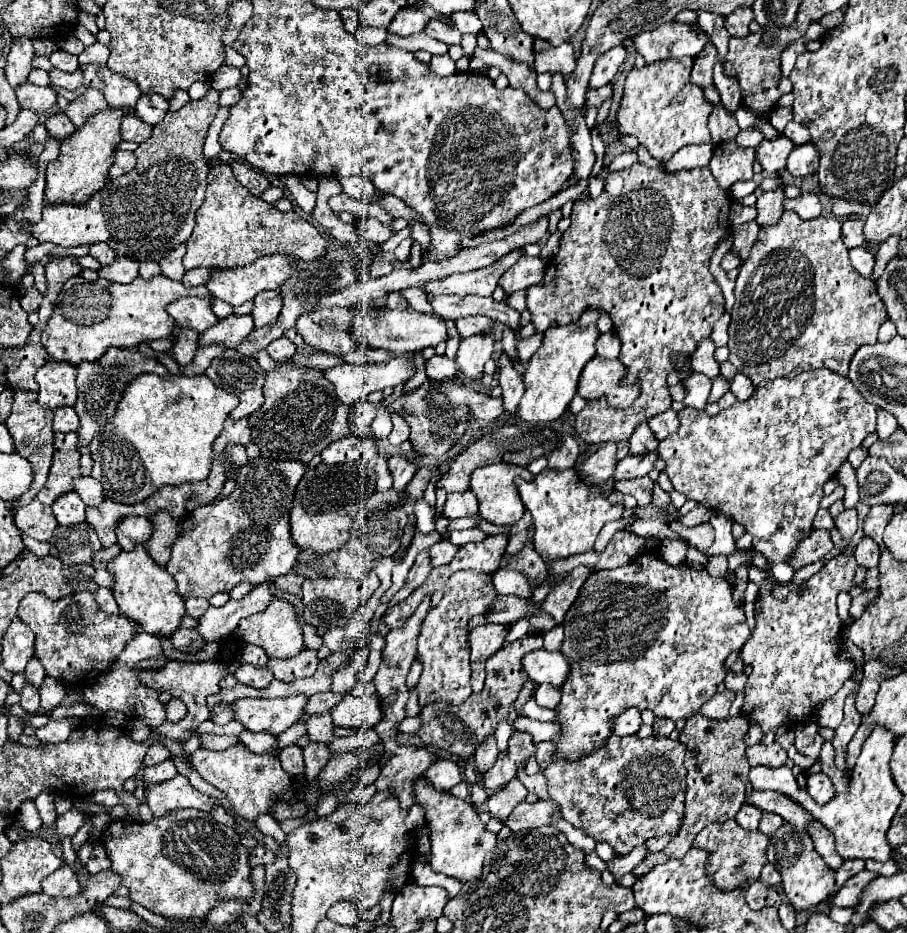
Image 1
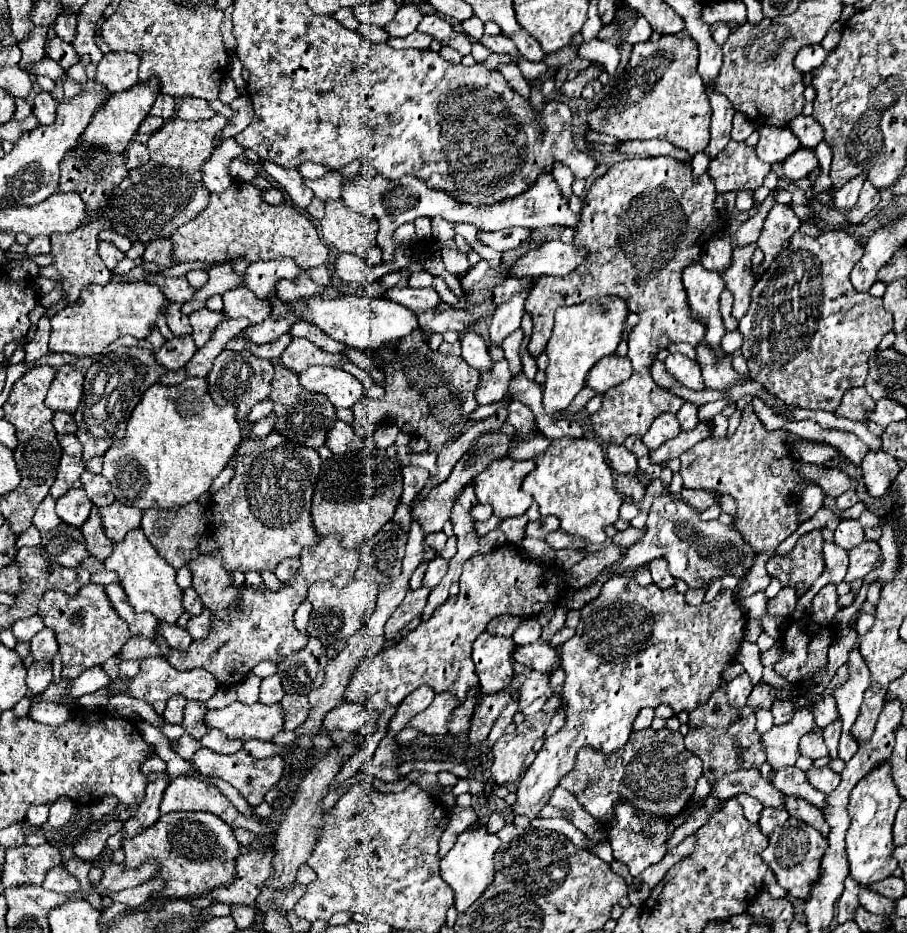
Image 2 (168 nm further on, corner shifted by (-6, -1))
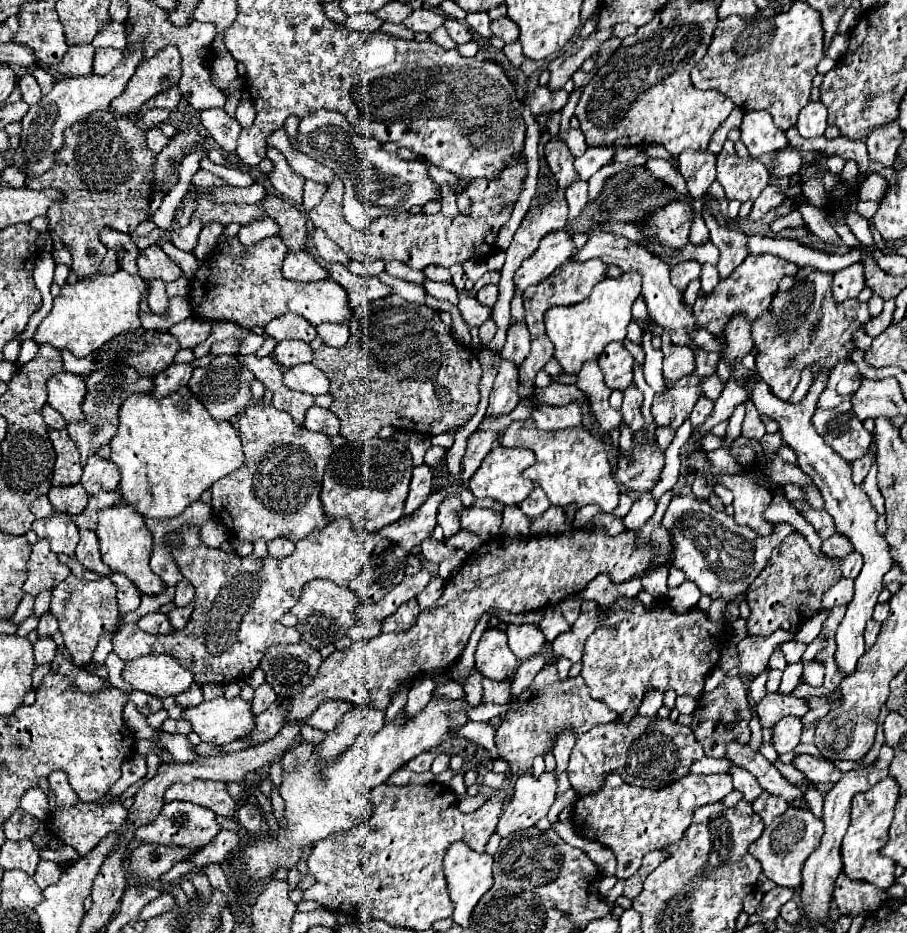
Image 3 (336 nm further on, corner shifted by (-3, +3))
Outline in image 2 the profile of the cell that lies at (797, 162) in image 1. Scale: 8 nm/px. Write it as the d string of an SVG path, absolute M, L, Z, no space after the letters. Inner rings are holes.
M800 147L794 155L790 155L784 163L784 175L788 179L804 179L810 175L810 171L814 171L818 165L818 159L814 155L812 149L804 149Z

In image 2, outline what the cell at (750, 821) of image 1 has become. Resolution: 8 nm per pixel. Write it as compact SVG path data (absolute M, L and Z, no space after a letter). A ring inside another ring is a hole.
M736 795L736 799L742 803L746 819L748 819L748 821L752 821L752 823L756 823L764 805L762 805L762 803L758 803L758 799L754 799L754 797L750 797L750 795Z

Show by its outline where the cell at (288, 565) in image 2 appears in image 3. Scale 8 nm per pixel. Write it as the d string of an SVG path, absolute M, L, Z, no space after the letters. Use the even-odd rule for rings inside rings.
M273 539L271 543L267 543L267 547L269 547L269 557L283 559L283 557L287 557L287 555L293 553L295 543L291 543L289 539Z

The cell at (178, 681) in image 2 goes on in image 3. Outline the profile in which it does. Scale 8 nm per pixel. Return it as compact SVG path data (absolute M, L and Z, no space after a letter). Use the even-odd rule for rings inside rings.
M147 655L131 659L123 669L123 679L133 689L157 695L161 699L185 693L195 683L193 673L171 655Z

